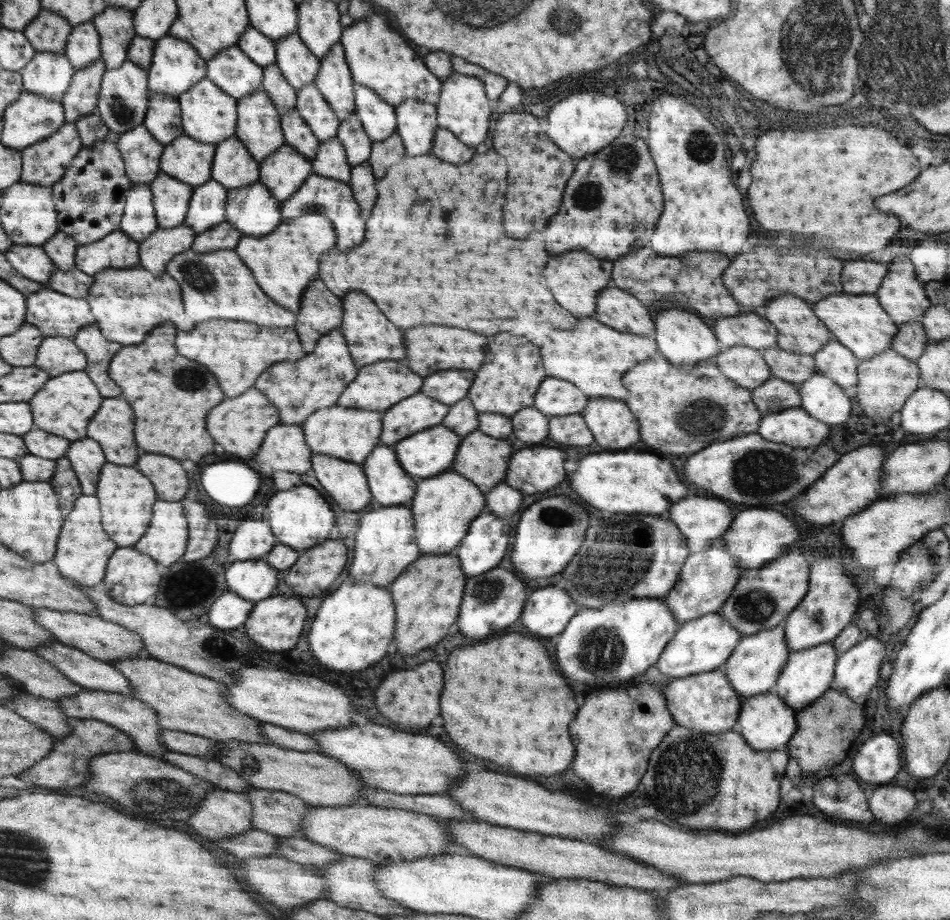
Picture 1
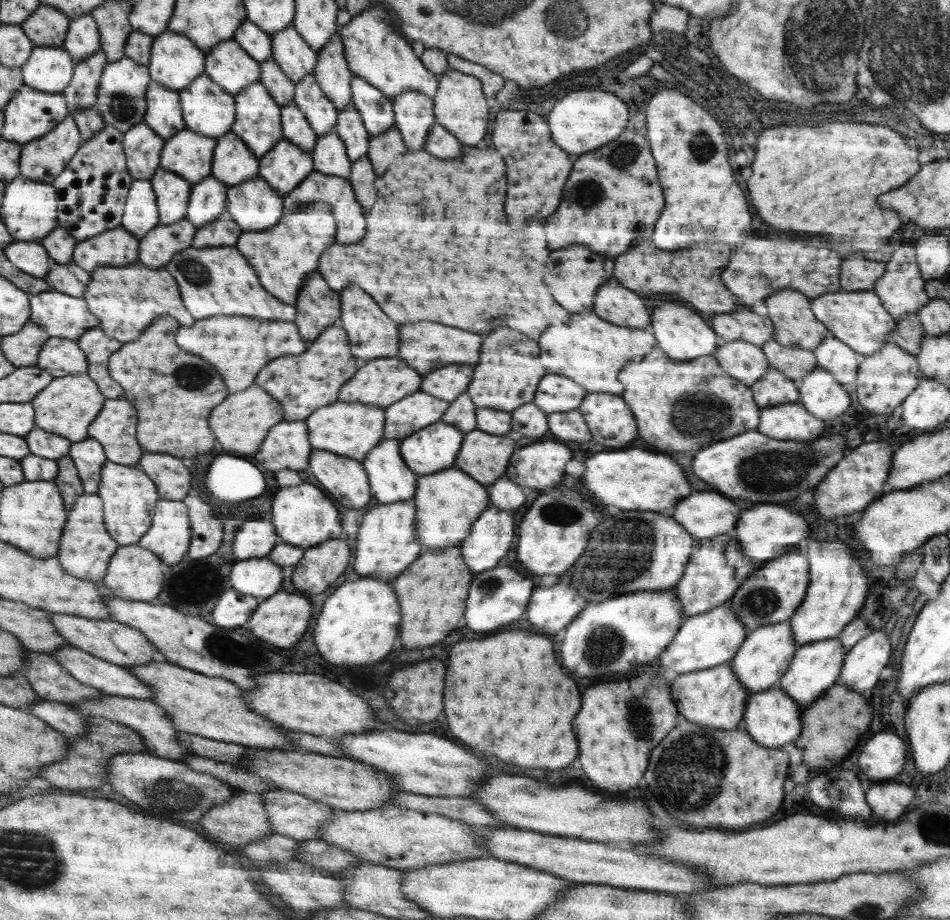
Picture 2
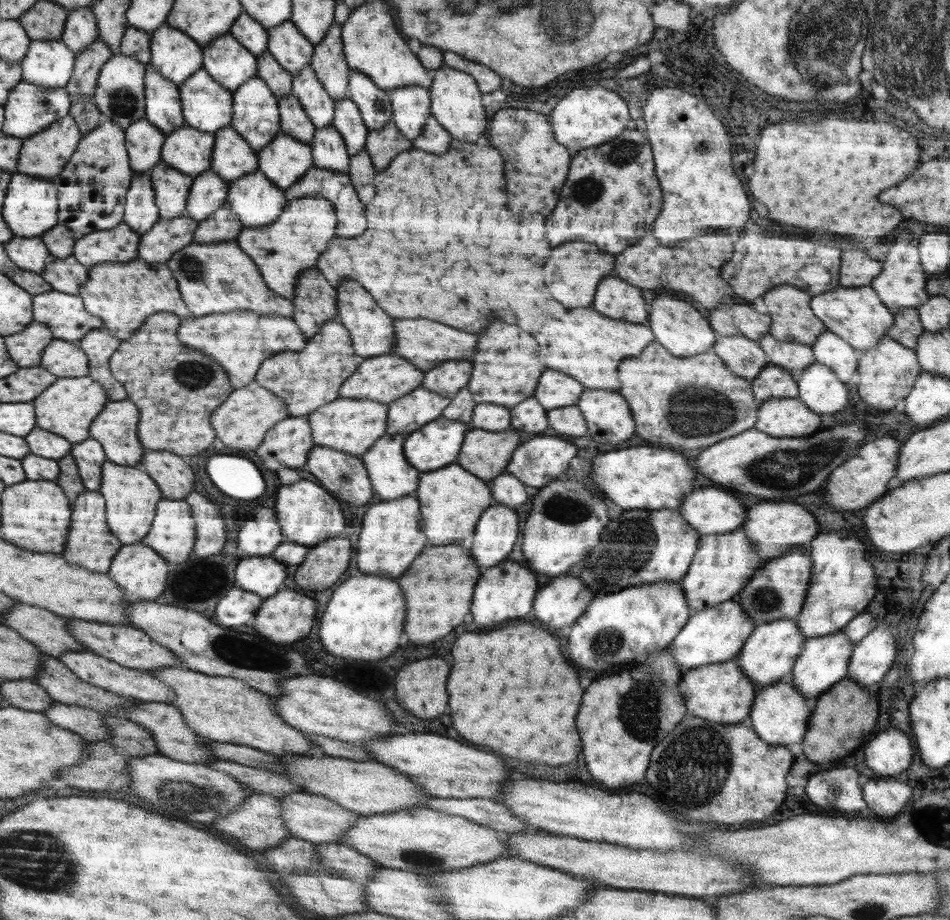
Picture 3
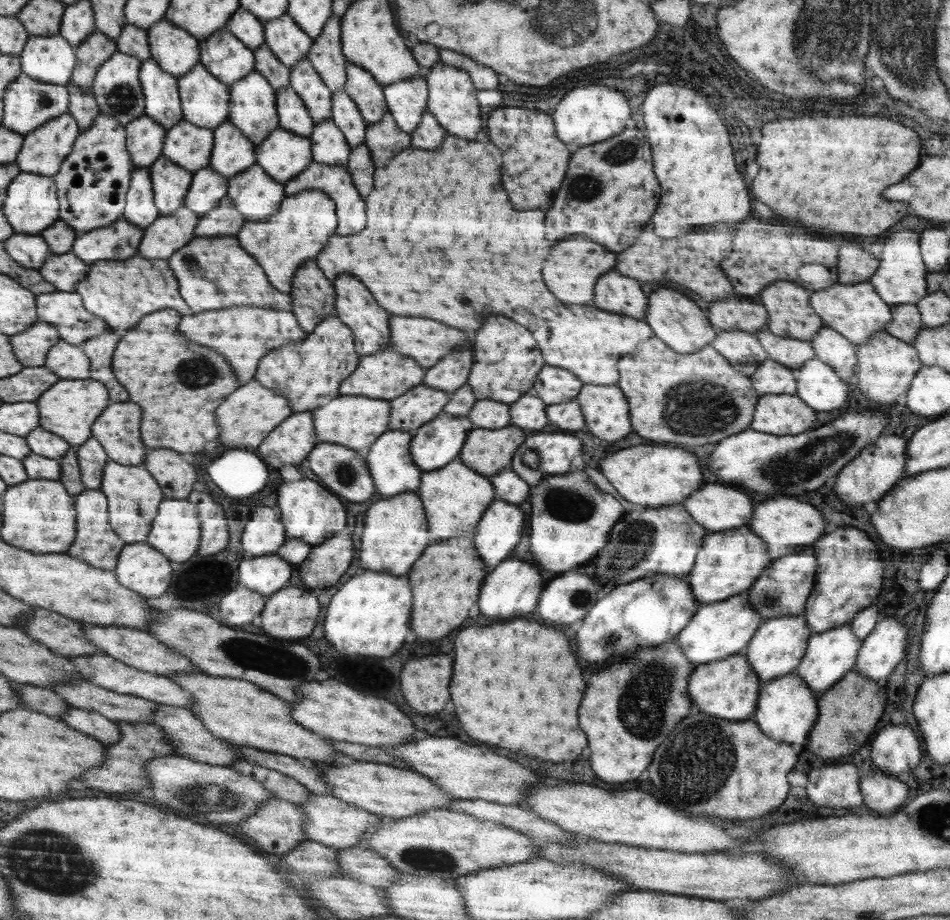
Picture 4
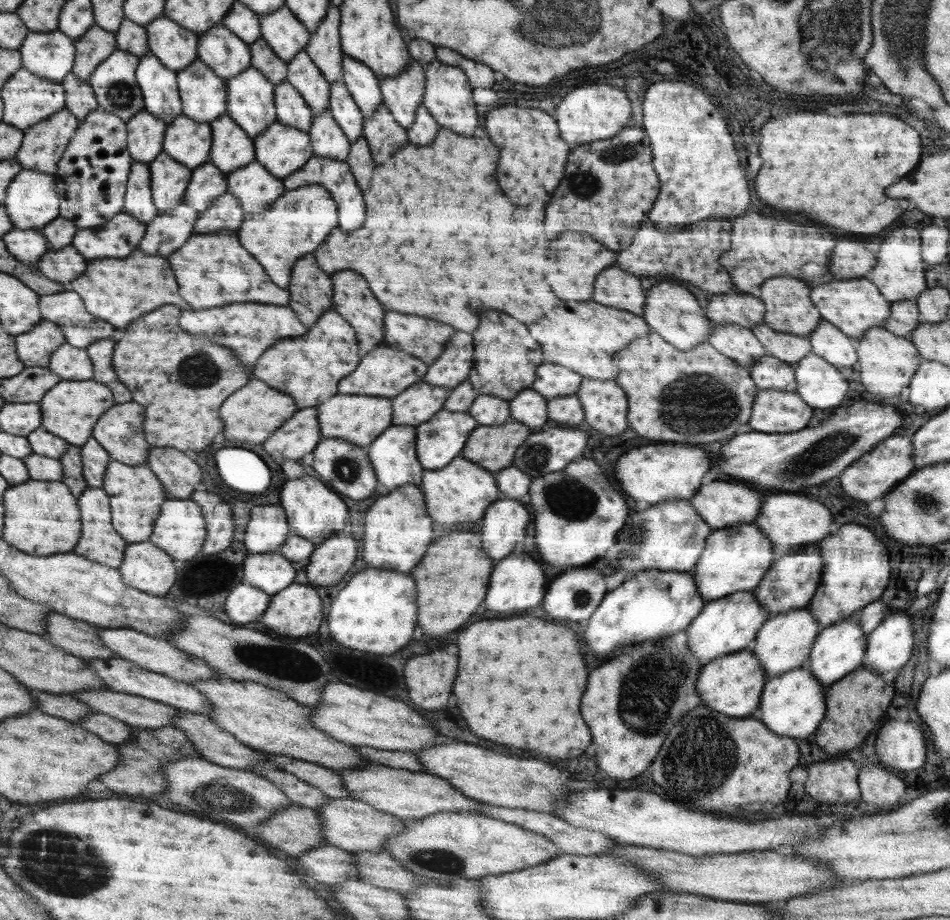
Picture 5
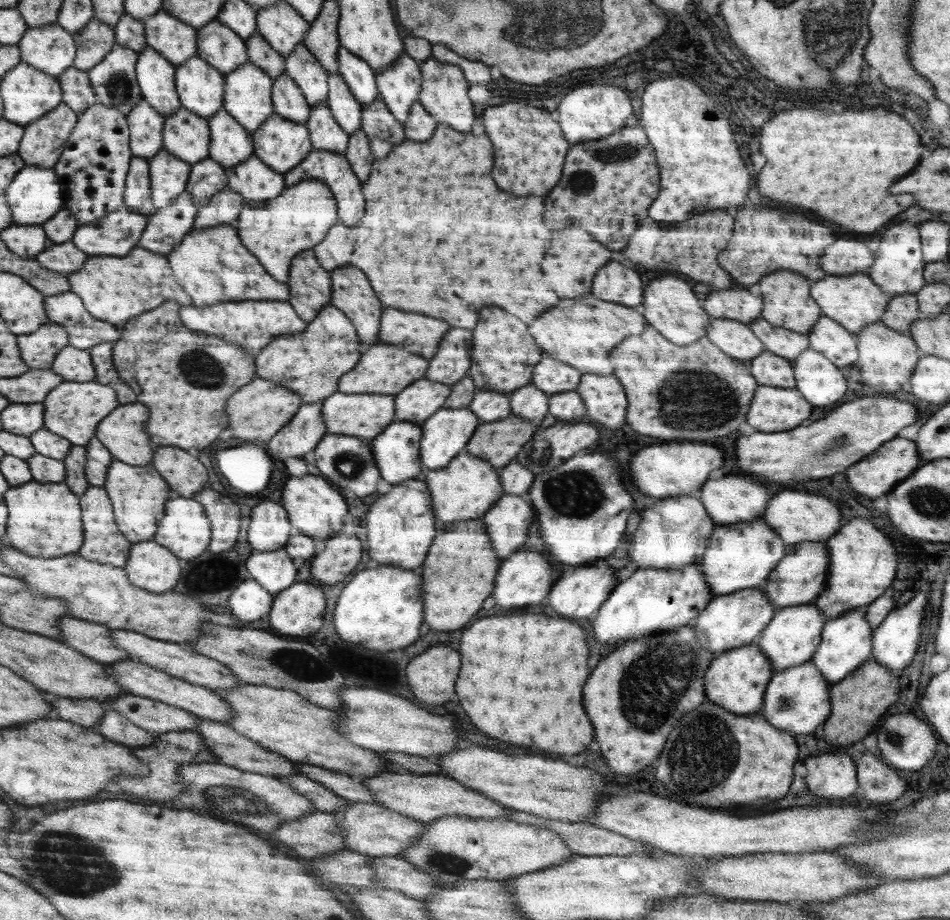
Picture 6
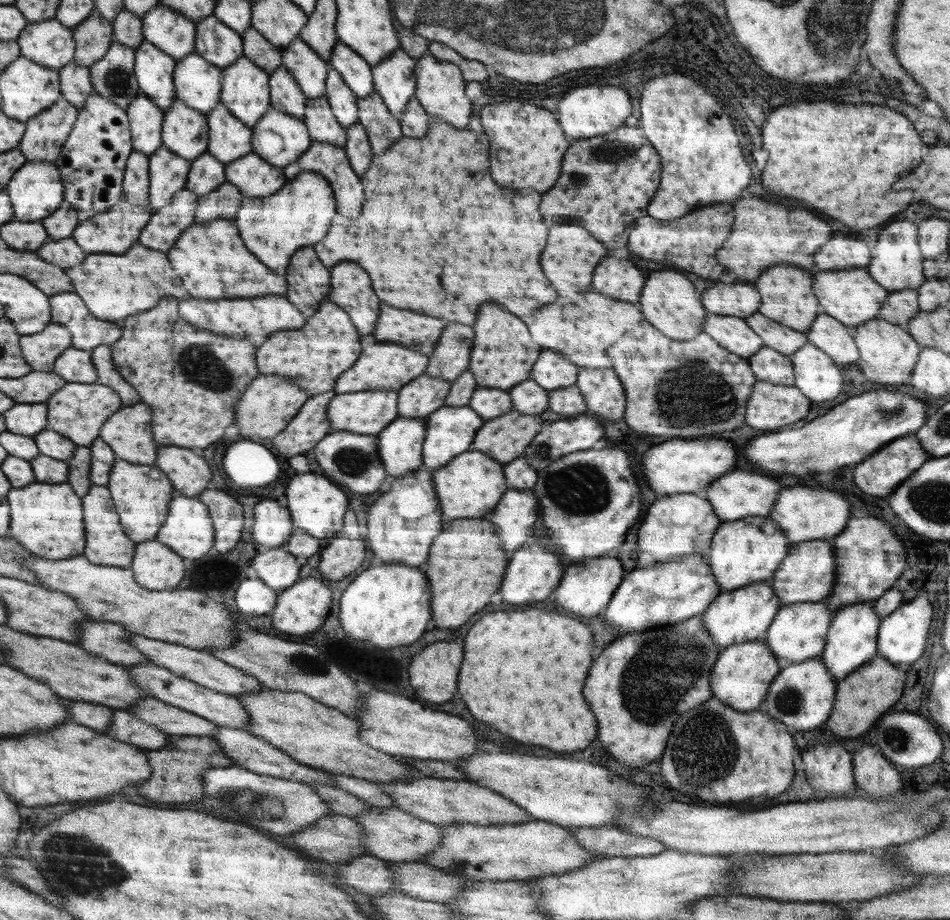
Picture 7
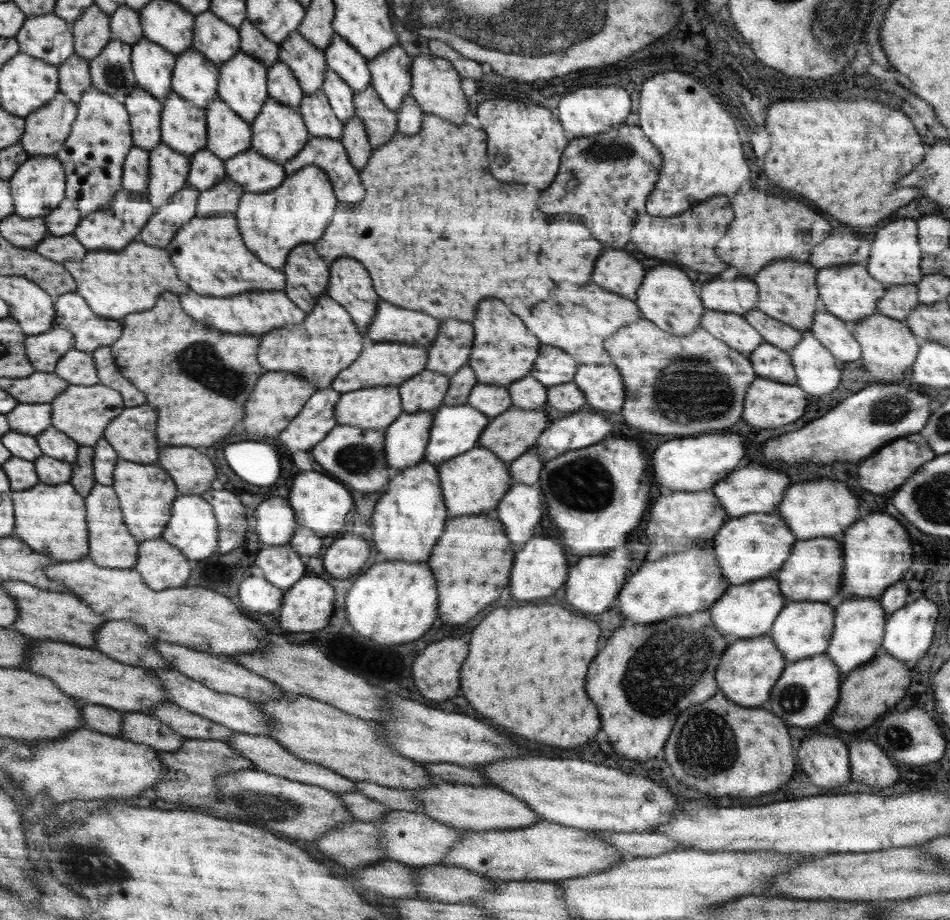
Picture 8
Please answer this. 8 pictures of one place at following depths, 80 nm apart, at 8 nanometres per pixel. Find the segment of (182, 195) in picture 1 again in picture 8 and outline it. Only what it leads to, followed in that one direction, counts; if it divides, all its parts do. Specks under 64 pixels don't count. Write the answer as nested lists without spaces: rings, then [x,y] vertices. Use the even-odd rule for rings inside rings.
[[[166,143],[149,150],[149,188],[147,199],[155,207],[164,207],[173,195],[188,184],[192,171],[190,156]]]

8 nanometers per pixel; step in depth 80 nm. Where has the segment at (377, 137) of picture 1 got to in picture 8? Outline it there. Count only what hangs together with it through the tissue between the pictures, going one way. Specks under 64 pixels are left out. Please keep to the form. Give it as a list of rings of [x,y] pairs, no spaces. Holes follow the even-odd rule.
[[[335,34],[329,48],[324,50],[327,68],[337,72],[354,92],[364,92],[372,86],[368,60],[361,56],[348,41]]]

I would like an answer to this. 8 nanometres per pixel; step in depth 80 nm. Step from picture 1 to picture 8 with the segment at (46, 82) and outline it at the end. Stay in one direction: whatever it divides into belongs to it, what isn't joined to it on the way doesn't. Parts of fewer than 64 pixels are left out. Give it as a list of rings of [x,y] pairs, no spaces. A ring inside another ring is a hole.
[[[52,12],[31,16],[30,24],[22,28],[22,36],[15,36],[20,50],[48,64],[62,64],[76,53],[71,24]]]

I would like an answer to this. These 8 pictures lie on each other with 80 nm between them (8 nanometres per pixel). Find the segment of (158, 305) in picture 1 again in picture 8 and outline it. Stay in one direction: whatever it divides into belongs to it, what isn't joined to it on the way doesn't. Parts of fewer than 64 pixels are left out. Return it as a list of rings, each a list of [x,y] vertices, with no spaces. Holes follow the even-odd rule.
[[[144,242],[130,244],[126,252],[94,252],[90,250],[84,260],[80,262],[64,262],[66,270],[78,280],[78,290],[86,300],[90,300],[90,308],[94,308],[94,314],[98,316],[110,316],[110,318],[122,318],[132,312],[150,310],[158,294],[164,290],[168,292],[188,292],[188,286],[176,276],[176,268],[170,262],[170,256],[162,248],[148,246]]]

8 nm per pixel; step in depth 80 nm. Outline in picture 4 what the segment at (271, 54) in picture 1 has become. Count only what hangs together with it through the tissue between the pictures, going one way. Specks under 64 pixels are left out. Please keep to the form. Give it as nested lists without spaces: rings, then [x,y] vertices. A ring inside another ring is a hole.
[[[242,6],[232,14],[225,29],[252,50],[265,44],[264,22]]]

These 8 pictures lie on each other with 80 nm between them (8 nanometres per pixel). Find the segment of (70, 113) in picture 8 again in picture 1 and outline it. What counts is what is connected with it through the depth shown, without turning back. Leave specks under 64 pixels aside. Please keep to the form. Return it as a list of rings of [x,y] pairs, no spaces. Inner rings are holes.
[[[65,122],[53,135],[21,150],[24,162],[21,166],[20,182],[51,187],[66,174],[74,156],[83,146],[84,142],[81,140],[75,122]]]

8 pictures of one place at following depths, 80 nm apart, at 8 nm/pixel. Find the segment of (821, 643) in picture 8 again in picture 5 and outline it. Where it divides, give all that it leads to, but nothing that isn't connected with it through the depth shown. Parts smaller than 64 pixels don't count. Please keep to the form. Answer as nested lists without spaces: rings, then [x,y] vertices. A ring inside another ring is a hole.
[[[808,608],[792,609],[770,617],[758,631],[749,649],[759,658],[767,678],[770,678],[804,666],[819,631],[817,620]]]

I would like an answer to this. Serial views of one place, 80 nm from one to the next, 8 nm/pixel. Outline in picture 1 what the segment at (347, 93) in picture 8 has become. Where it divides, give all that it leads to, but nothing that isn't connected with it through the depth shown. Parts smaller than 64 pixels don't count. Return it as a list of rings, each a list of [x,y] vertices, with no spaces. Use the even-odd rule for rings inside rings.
[[[356,113],[340,120],[336,137],[344,145],[347,161],[351,167],[358,166],[357,164],[369,159],[373,142],[365,133]]]

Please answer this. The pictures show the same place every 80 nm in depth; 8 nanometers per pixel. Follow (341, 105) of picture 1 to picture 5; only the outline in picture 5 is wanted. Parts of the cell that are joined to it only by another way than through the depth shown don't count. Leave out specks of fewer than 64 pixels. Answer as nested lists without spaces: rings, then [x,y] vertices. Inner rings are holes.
[[[330,5],[330,16],[322,19],[322,28],[310,36],[309,46],[305,48],[309,58],[322,71],[324,78],[331,84],[340,81],[344,76],[344,50],[341,48],[341,12],[334,5]]]

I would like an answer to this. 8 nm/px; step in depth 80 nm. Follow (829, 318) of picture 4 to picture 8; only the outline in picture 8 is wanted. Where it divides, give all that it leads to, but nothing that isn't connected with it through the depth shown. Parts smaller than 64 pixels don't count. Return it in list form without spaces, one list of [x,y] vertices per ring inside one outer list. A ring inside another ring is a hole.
[[[850,263],[817,269],[819,306],[842,320],[856,322],[877,312],[877,302],[886,292],[886,285],[870,276],[866,264]]]

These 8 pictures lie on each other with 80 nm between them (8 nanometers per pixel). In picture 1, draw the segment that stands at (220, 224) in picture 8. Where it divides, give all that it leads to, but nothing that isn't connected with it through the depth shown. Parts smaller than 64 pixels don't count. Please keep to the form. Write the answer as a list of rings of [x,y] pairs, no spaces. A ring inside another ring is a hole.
[[[190,249],[174,258],[166,265],[166,273],[174,276],[186,292],[186,313],[194,325],[212,319],[250,321],[263,327],[295,327],[297,315],[286,310],[284,305],[274,304],[270,296],[256,284],[251,270],[242,262],[235,249],[222,249],[199,253]]]

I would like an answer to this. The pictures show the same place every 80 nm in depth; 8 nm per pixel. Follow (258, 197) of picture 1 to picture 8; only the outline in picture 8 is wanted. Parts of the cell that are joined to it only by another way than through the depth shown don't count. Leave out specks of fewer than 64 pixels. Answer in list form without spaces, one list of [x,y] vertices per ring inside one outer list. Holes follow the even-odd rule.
[[[253,148],[224,161],[227,178],[237,182],[248,193],[274,191],[288,176],[284,165]]]

